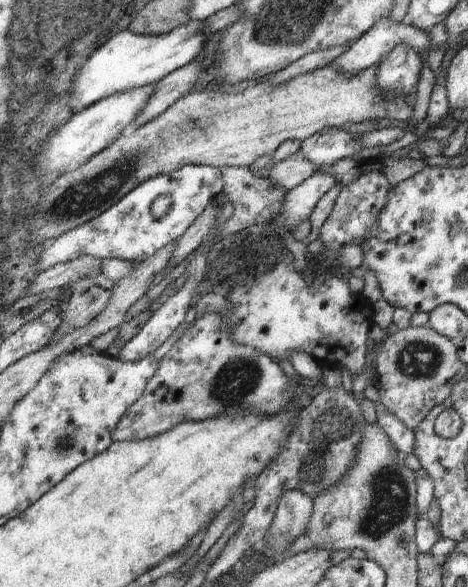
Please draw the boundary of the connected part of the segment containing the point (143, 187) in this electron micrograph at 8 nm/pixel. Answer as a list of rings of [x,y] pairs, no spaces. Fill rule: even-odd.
[[[188,165],[170,172],[169,176],[160,174],[150,178],[94,220],[59,236],[50,246],[46,246],[37,258],[38,270],[41,273],[86,255],[141,263],[168,244],[181,239],[192,223],[209,207],[209,203],[224,192],[222,169],[208,165]],[[165,193],[170,196],[173,206],[163,219],[156,220],[152,214],[152,204]]]

